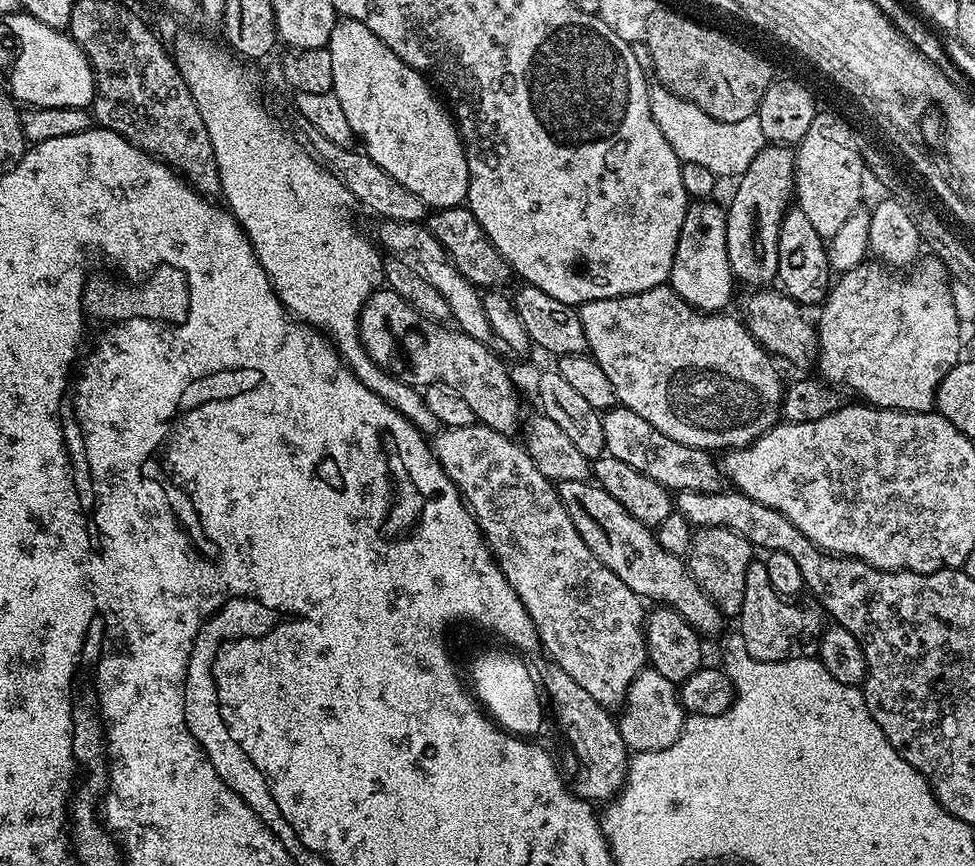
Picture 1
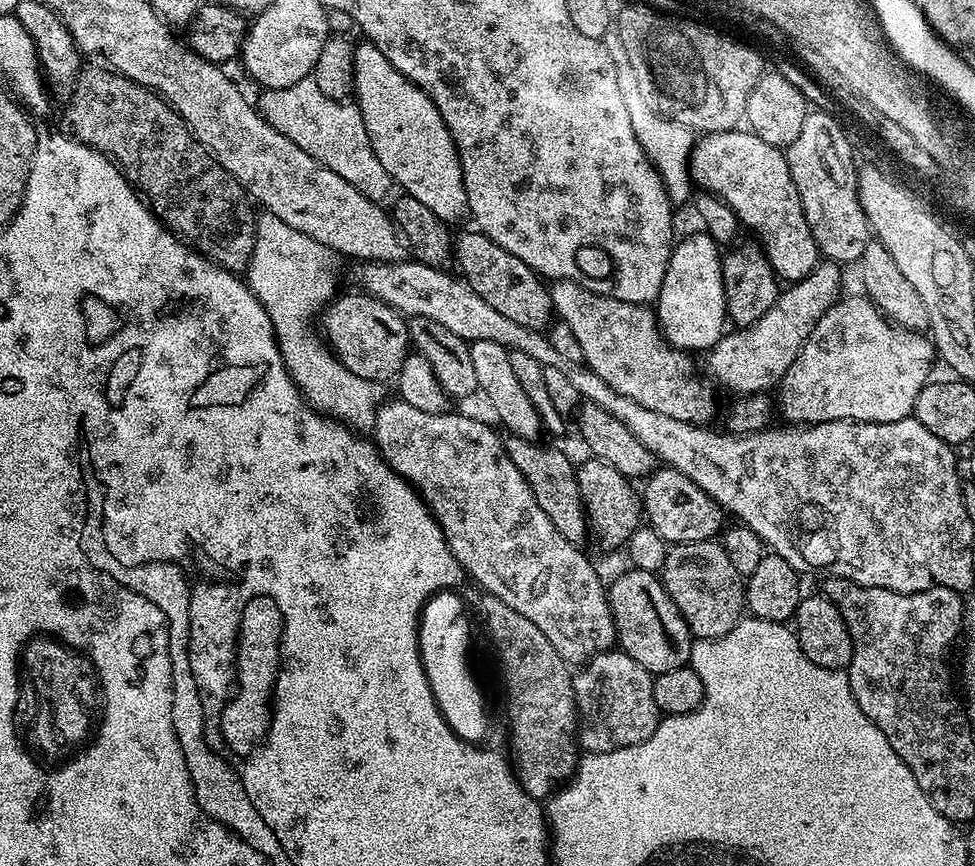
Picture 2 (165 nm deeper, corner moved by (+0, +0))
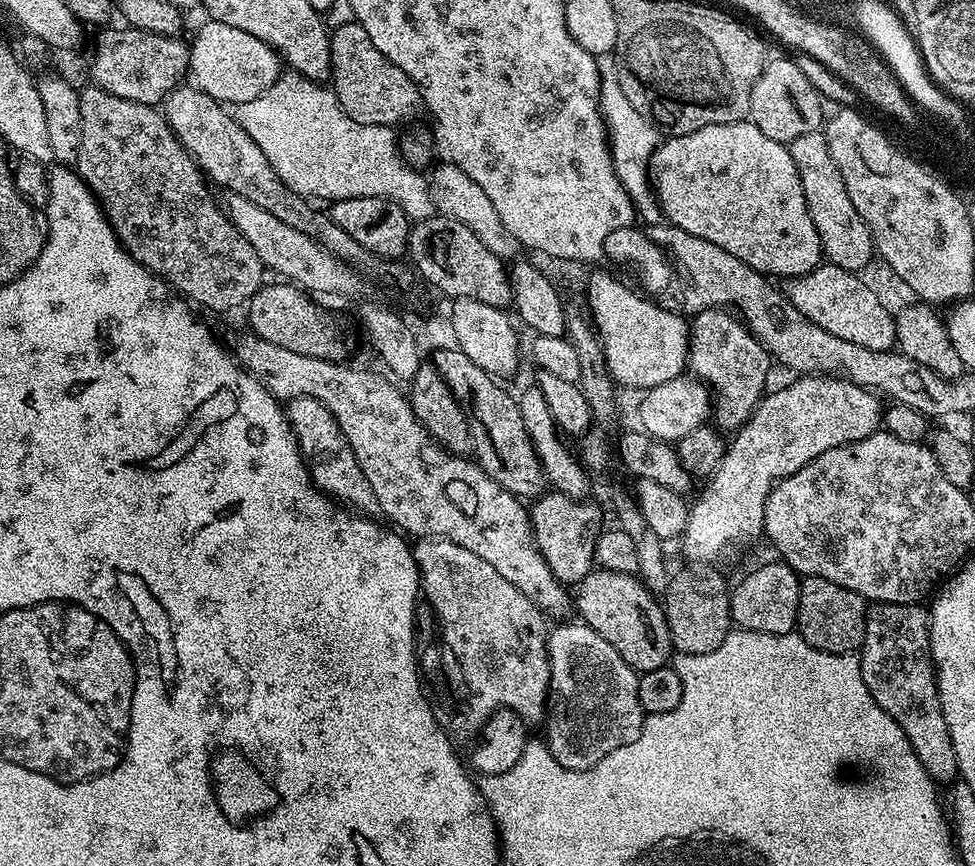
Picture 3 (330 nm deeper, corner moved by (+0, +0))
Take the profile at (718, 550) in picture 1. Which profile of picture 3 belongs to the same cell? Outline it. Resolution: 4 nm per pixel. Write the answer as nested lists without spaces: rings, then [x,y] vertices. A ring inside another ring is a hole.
[[[684,567],[688,568],[669,579],[668,589],[662,594],[672,646],[679,654],[710,654],[710,650],[718,650],[718,646],[722,646],[726,634],[734,628],[730,614],[730,584],[724,581],[722,573],[716,572],[720,570]]]

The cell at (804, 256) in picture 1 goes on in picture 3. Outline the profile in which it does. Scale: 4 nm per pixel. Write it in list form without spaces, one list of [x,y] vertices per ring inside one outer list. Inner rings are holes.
[[[751,122],[715,124],[685,136],[668,136],[665,141],[665,144],[664,141],[657,143],[650,175],[667,223],[698,238],[706,238],[706,242],[714,242],[714,246],[722,246],[726,254],[734,254],[734,258],[769,278],[801,276],[821,264],[818,230],[814,230],[808,213],[802,178],[798,166],[794,166],[789,145],[766,138]]]

